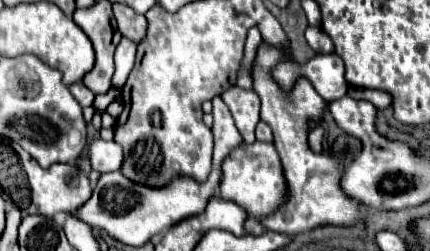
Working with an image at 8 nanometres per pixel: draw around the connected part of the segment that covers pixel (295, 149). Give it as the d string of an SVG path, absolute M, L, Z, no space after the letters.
M262 40L262 44L256 50L252 68L252 88L262 98L262 120L274 132L274 146L278 150L284 180L288 182L290 190L288 198L284 200L284 206L280 206L276 214L268 214L268 218L264 218L264 226L266 230L282 234L300 234L322 224L350 226L362 218L362 206L356 204L356 200L342 194L340 190L340 154L314 154L308 148L306 140L308 121L321 123L326 102L320 98L320 94L316 94L316 90L312 90L312 84L306 78L296 78L296 86L292 86L292 90L280 88L278 82L272 78L272 70L282 60L286 60L286 54L278 46L268 46Z

